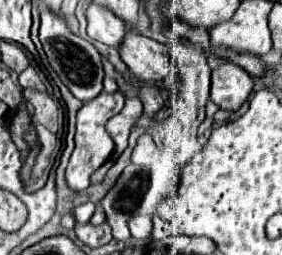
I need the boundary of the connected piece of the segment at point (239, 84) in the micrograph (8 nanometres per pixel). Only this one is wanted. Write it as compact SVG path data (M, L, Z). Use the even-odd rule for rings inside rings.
M225 63L213 69L211 75L211 101L229 113L235 113L249 97L253 89L251 75L233 63Z

